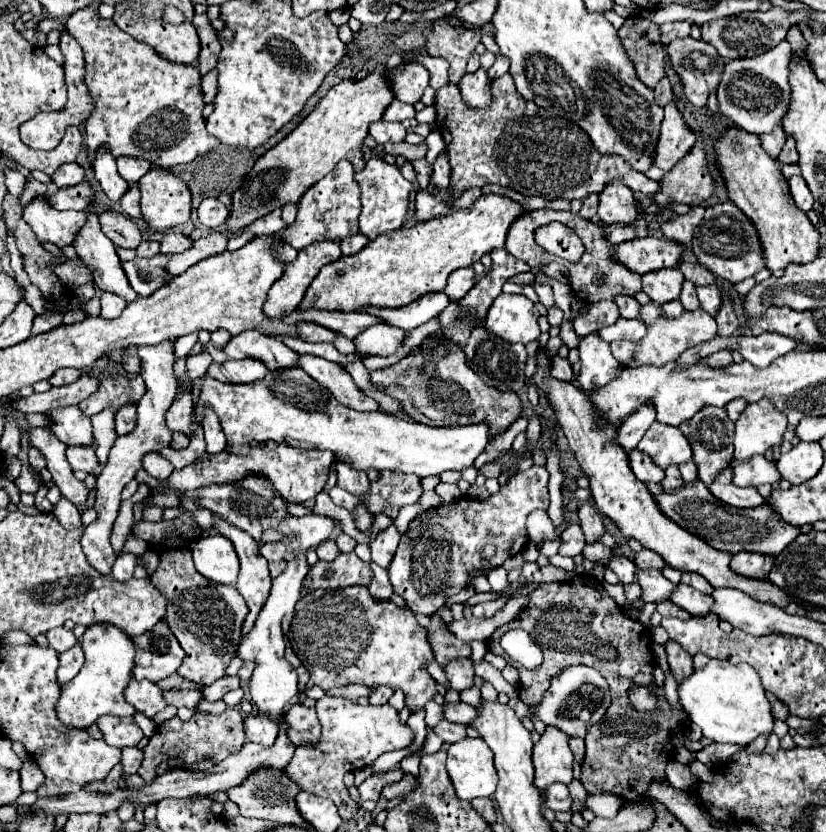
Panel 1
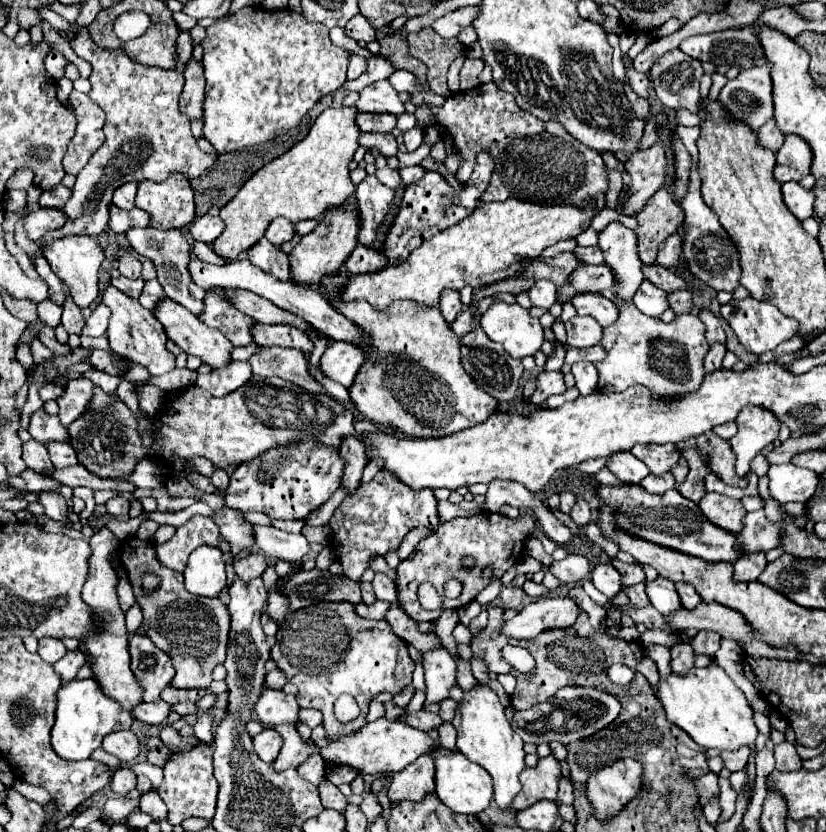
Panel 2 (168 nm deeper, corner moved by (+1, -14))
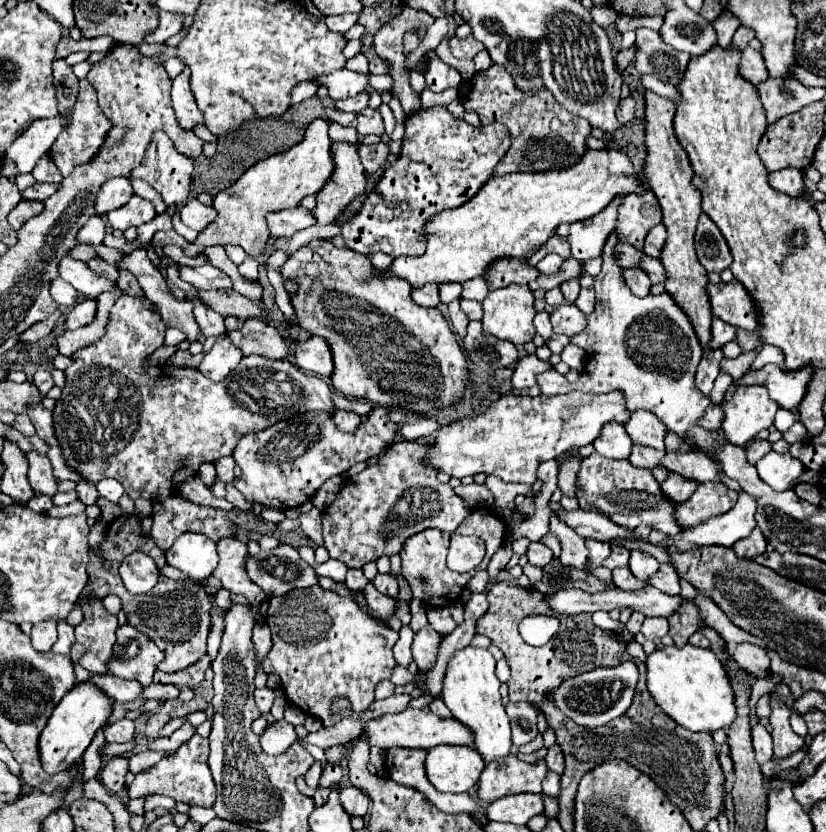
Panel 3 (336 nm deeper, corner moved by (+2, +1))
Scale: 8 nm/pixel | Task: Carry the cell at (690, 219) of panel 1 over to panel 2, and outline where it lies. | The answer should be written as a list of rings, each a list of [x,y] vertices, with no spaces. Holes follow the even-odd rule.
[[[673,234],[659,246],[655,262],[663,268],[673,268],[679,264],[679,258],[681,258],[681,236]]]

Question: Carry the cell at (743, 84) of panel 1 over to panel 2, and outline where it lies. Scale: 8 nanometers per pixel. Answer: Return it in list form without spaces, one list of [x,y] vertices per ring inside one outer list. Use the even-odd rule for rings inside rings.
[[[761,64],[741,70],[735,80],[729,80],[719,94],[719,102],[731,116],[747,122],[757,132],[773,118],[771,90],[771,68],[769,64]]]

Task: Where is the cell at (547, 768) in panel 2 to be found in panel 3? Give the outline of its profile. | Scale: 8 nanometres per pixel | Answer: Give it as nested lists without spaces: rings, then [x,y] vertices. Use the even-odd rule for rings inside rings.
[[[516,755],[506,757],[506,765],[488,763],[478,783],[478,795],[484,803],[492,803],[512,793],[538,793],[542,791],[542,779],[548,773],[544,759],[526,763]]]

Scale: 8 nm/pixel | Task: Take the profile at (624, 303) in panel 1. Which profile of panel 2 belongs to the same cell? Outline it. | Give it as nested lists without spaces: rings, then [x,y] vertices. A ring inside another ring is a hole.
[[[585,292],[585,294],[577,294],[571,304],[577,308],[577,314],[581,316],[591,316],[595,318],[603,328],[613,324],[617,320],[617,308],[611,300],[607,300],[605,296],[601,294],[595,294],[595,292]]]

